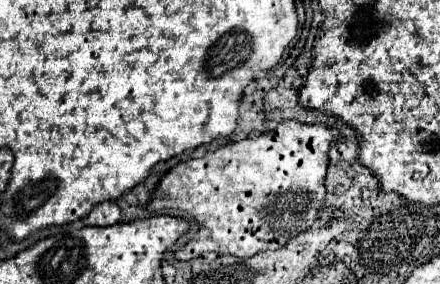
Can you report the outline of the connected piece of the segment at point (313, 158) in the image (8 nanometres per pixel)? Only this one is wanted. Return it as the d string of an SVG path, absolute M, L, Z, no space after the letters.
M281 121L273 131L261 133L255 139L227 143L221 149L205 153L199 159L181 161L169 173L165 173L161 183L155 187L147 209L181 209L197 223L197 233L193 235L193 239L175 251L175 259L179 261L201 257L207 251L215 251L217 255L237 255L245 259L265 249L279 249L297 235L297 215L299 233L309 229L317 219L317 209L325 199L323 179L329 161L327 151L337 137L339 133L323 123L305 125L299 121Z

